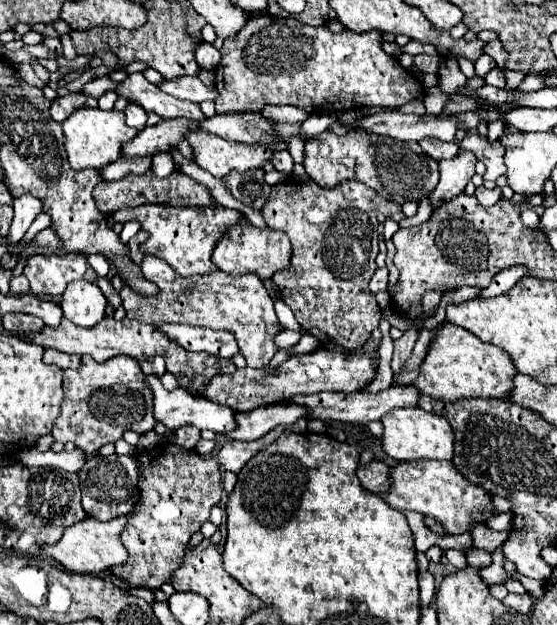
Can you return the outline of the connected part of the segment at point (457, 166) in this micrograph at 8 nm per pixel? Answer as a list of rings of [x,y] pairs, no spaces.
[[[461,149],[453,159],[441,161],[439,163],[441,179],[431,193],[431,205],[437,207],[441,201],[449,201],[455,195],[463,193],[465,185],[475,175],[475,163],[477,157],[473,155],[473,151],[465,151],[465,149]]]

